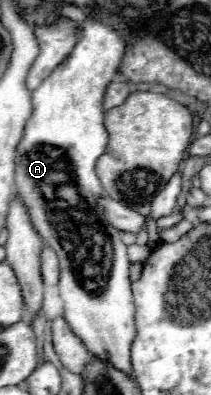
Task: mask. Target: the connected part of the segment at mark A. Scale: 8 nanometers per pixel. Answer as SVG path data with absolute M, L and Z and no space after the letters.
M86 20L84 22L84 28L82 28L82 36L80 40L76 42L72 54L32 92L32 116L24 128L24 136L16 148L16 198L20 198L30 214L30 220L32 220L32 226L34 230L40 234L40 238L58 254L58 260L60 260L60 282L58 282L58 290L60 290L60 298L64 302L64 318L66 322L70 324L70 328L74 328L74 332L78 332L78 338L86 344L86 348L90 352L94 352L96 356L106 356L106 360L114 360L114 364L118 364L118 368L126 368L126 372L132 372L132 366L130 366L130 344L134 340L134 302L132 302L132 292L130 292L130 276L128 276L128 270L130 270L130 260L126 256L126 244L122 242L122 232L118 228L114 228L108 218L104 216L104 210L100 208L98 200L104 196L104 190L102 190L102 184L96 176L96 160L106 152L106 146L108 146L108 132L106 132L106 126L104 126L104 108L102 108L102 98L104 98L104 92L106 92L106 86L112 82L114 74L118 72L118 66L120 66L120 60L124 56L124 50L126 50L126 42L122 40L122 36L98 22L98 20Z

